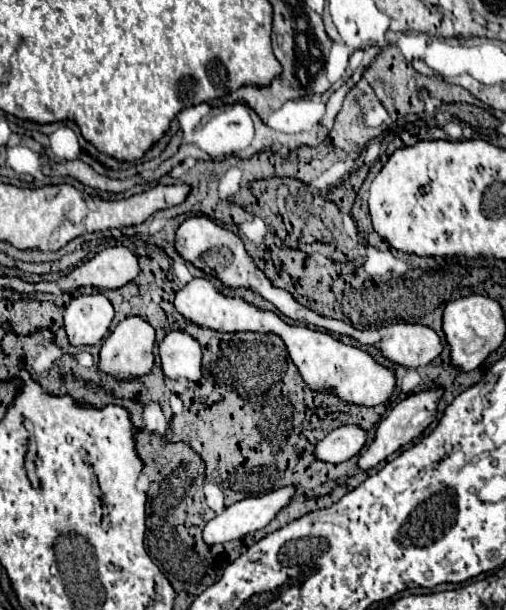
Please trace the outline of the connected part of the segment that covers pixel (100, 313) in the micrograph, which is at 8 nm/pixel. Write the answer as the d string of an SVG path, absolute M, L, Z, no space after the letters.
M101 292L73 298L65 310L65 330L71 344L97 344L107 334L113 314L115 310L111 300Z

